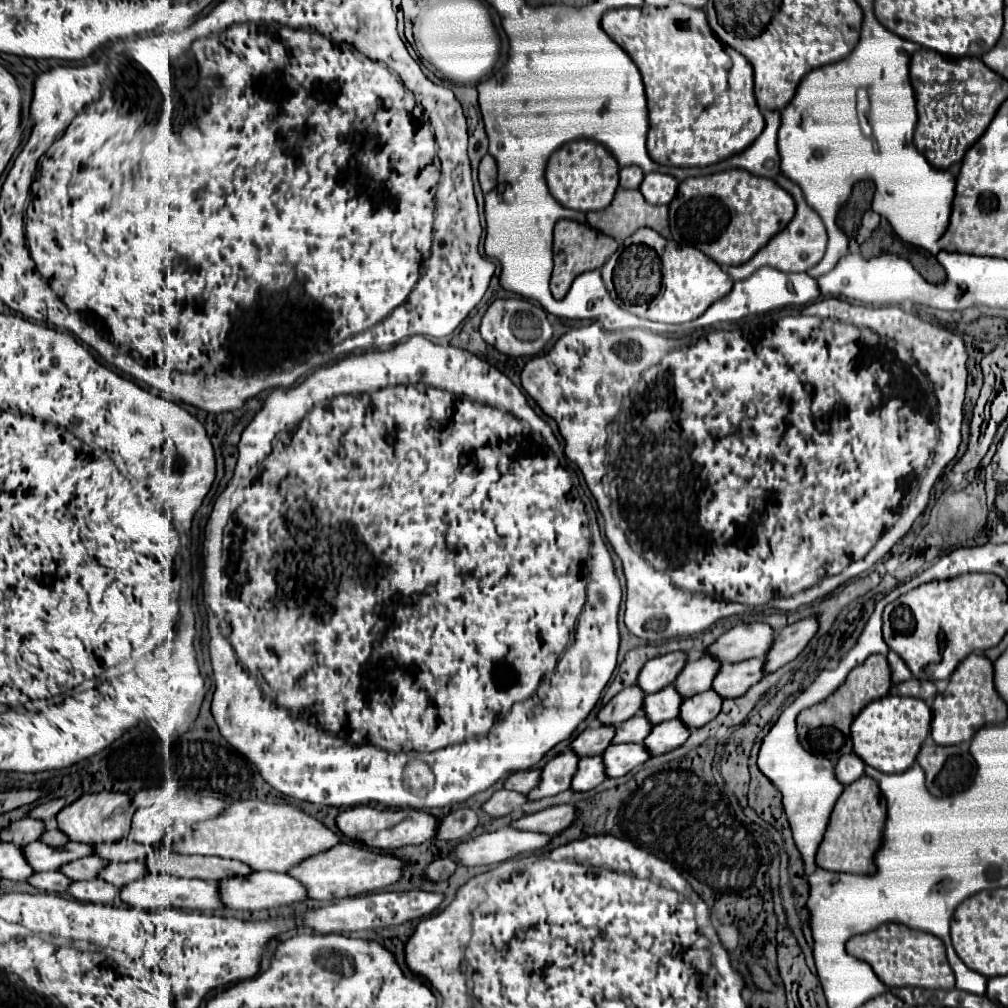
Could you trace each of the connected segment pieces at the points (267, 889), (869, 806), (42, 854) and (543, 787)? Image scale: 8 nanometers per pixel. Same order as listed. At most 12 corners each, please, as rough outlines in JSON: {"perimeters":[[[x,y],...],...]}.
{"perimeters":[[[256,871],[218,883],[224,905],[276,909],[310,899],[290,875]],[[862,775],[830,815],[816,865],[876,873],[886,799]],[[42,841],[24,847],[34,871],[58,871],[70,861],[94,855],[94,847]],[[572,749],[542,769],[542,783],[528,801],[570,789],[578,761]]]}

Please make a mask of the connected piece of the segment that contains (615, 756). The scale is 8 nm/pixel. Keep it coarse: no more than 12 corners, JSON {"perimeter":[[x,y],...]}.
{"perimeter":[[610,745],[604,757],[608,777],[622,777],[646,763],[644,745]]}

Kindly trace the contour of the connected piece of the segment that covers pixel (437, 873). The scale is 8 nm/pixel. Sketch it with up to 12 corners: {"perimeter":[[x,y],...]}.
{"perimeter":[[452,857],[436,859],[426,875],[432,881],[448,879],[456,871]]}

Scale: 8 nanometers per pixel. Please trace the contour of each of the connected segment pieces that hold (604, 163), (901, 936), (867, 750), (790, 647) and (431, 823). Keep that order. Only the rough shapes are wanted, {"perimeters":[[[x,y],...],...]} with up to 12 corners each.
{"perimeters":[[[594,141],[552,153],[546,183],[576,211],[606,209],[618,161]],[[900,923],[846,951],[886,987],[952,989],[944,943]],[[886,695],[852,723],[854,753],[882,773],[914,765],[930,707]],[[816,617],[786,625],[766,655],[768,673],[796,659],[818,631]],[[346,809],[344,835],[376,849],[434,839],[440,819],[424,811]]]}

